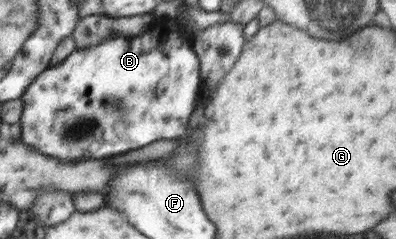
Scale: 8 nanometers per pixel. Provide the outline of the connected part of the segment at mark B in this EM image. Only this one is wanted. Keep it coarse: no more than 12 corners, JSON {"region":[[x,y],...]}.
{"region":[[183,30],[75,48],[19,140],[72,164],[179,140],[205,84]]}

